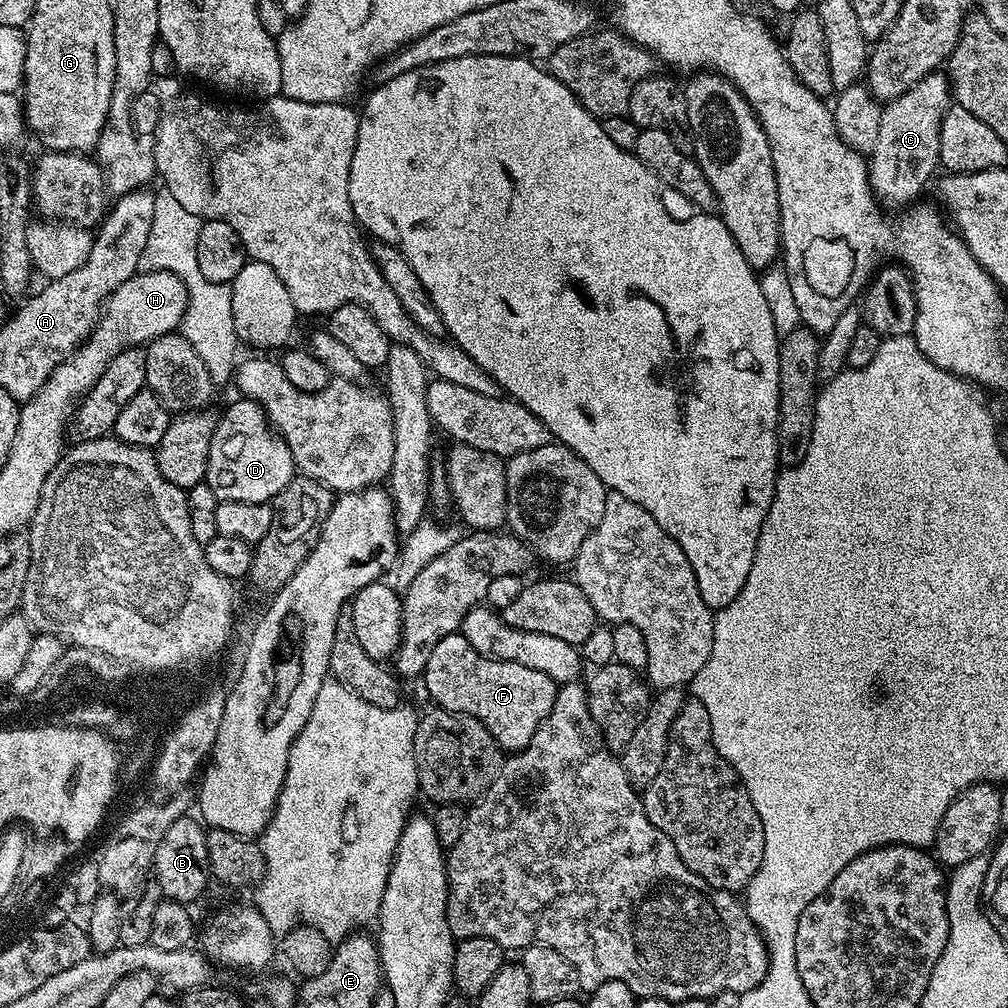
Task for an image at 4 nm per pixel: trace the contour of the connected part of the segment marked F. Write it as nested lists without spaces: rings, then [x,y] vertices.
[[[459,634],[442,638],[442,642],[434,646],[422,683],[432,695],[433,705],[478,718],[501,750],[508,754],[520,752],[530,738],[534,738],[538,726],[542,726],[546,714],[550,714],[554,706],[558,687],[542,670],[530,670],[530,666],[518,666],[518,662],[491,660],[489,656],[478,654],[478,650]]]

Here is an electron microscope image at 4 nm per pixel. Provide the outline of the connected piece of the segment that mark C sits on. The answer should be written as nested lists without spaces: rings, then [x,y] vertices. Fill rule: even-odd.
[[[935,70],[929,73],[928,76],[924,76],[914,86],[910,86],[910,90],[906,90],[906,94],[902,94],[898,98],[887,101],[883,105],[884,113],[882,114],[882,123],[878,125],[878,143],[874,146],[874,150],[870,153],[870,159],[868,160],[868,181],[872,184],[872,193],[875,194],[877,201],[881,205],[887,206],[887,204],[904,204],[900,206],[908,206],[917,199],[916,196],[924,188],[924,183],[931,178],[932,175],[937,175],[936,168],[940,164],[940,127],[942,126],[942,118],[944,113],[948,111],[950,107],[950,85],[948,83],[947,75],[943,71]]]

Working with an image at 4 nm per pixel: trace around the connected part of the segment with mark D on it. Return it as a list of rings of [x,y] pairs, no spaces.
[[[236,398],[236,401],[234,401],[224,413],[222,411],[219,413],[216,422],[216,429],[214,430],[214,438],[210,438],[210,458],[208,459],[208,465],[206,466],[206,483],[210,486],[210,490],[214,490],[217,500],[225,500],[226,502],[258,502],[259,504],[267,504],[275,500],[279,492],[291,482],[295,475],[297,475],[296,463],[292,461],[292,455],[286,446],[286,442],[280,436],[279,432],[269,424],[267,414],[262,411],[255,400],[251,398]]]

